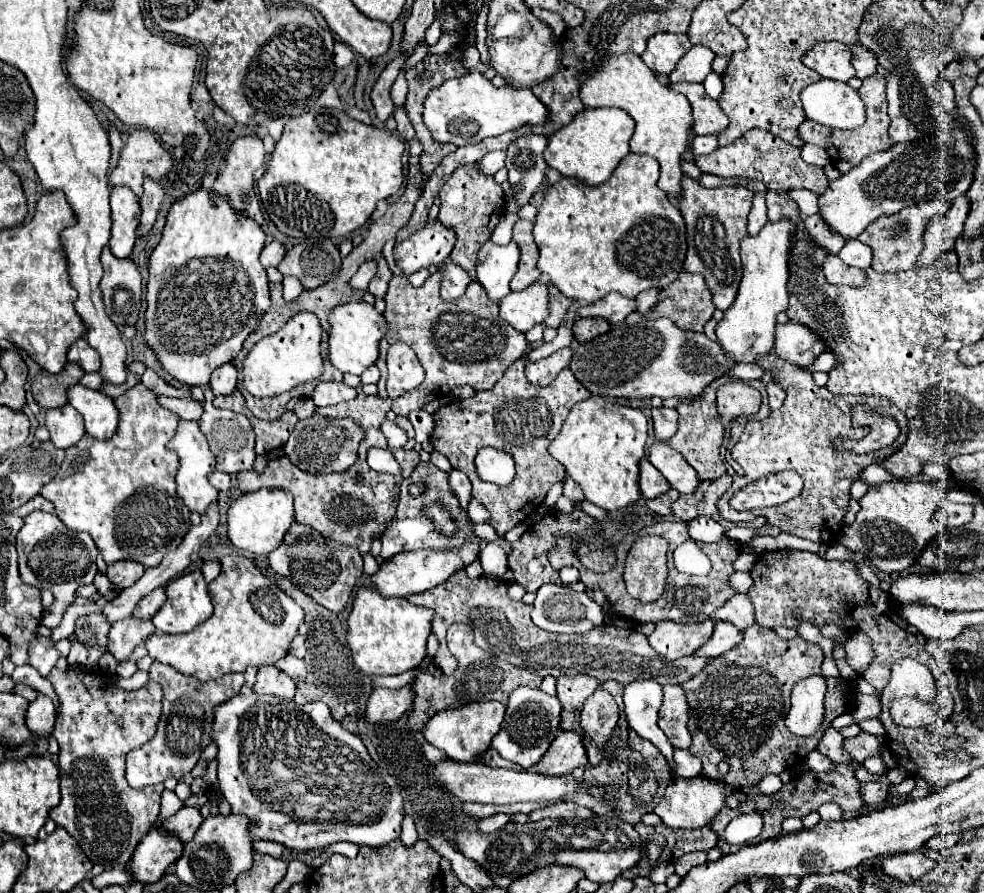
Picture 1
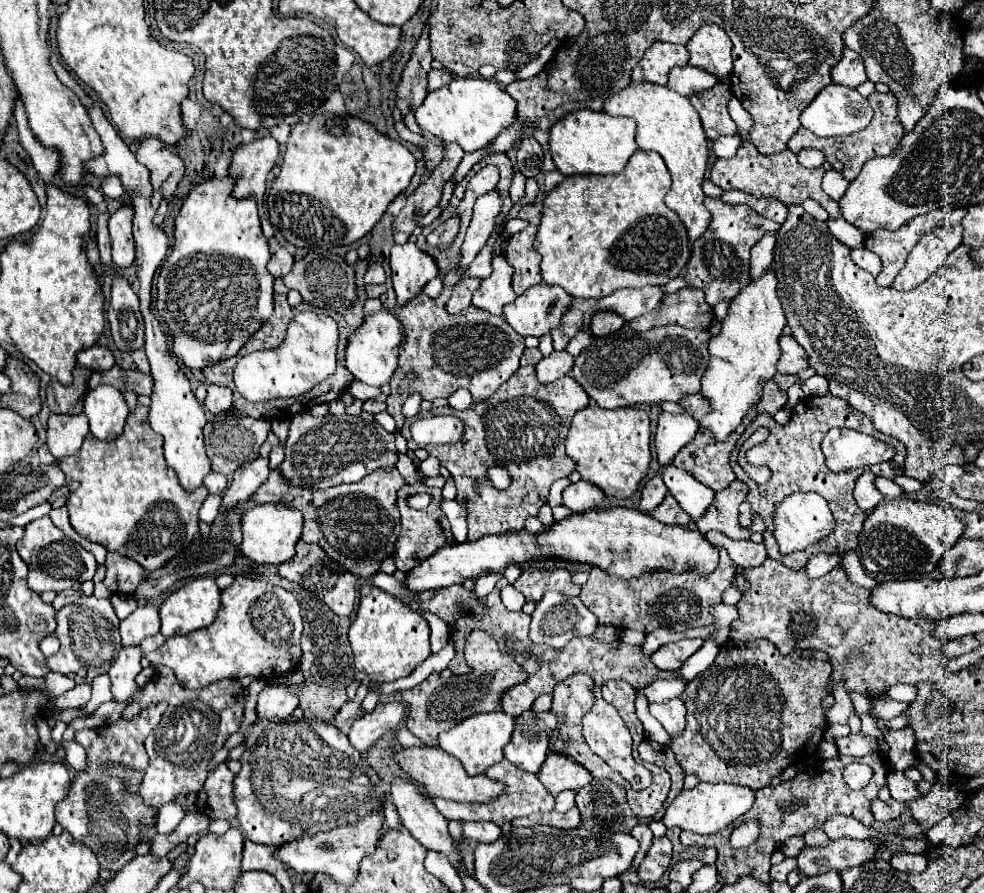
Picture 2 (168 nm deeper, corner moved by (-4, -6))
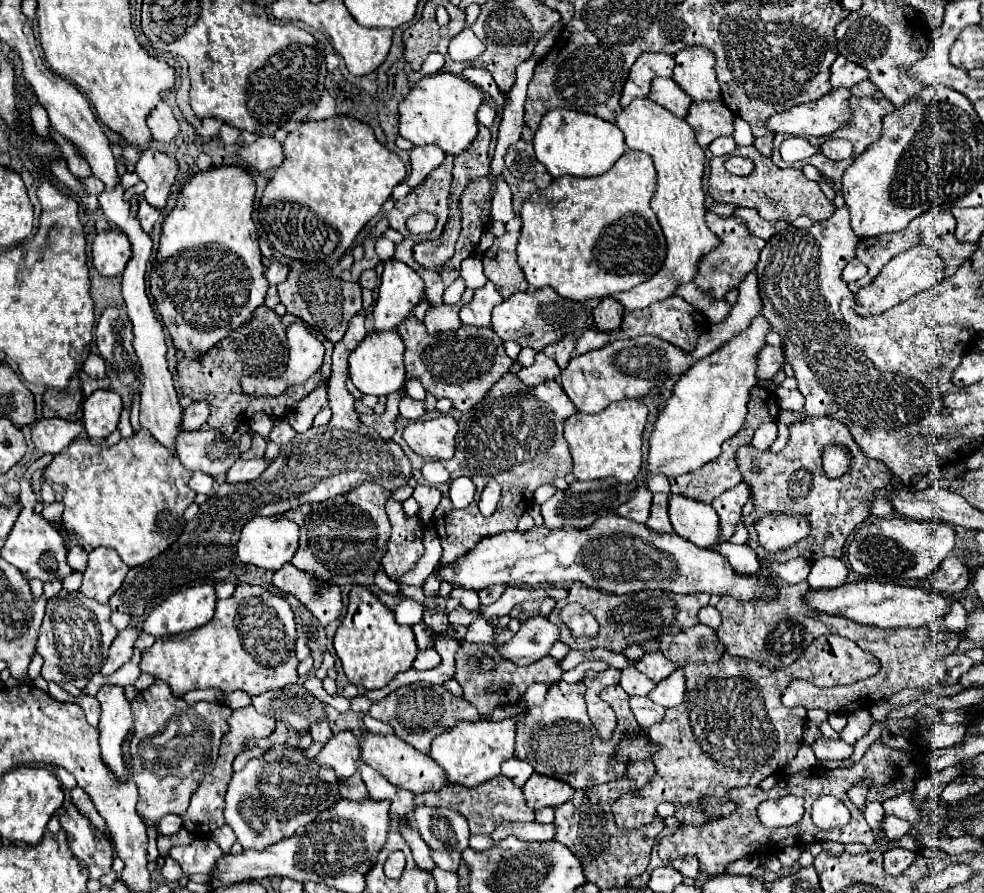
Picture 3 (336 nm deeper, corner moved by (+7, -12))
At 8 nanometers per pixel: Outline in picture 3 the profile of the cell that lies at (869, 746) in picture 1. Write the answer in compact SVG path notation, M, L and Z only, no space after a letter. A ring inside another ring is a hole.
M818 738L814 744L814 754L818 760L836 760L836 758L850 758L854 748L844 740L826 740Z

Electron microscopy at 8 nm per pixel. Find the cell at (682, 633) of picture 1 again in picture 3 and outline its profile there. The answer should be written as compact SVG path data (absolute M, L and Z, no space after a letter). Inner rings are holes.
M652 652L652 654L644 654L636 664L634 664L640 672L644 672L650 680L660 682L666 676L670 676L678 666L672 664L672 660L668 660L666 656L660 656L660 652Z

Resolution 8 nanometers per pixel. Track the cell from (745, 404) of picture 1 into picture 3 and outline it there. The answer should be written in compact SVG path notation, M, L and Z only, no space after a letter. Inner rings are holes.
M804 416L800 422L790 424L790 438L782 452L772 454L770 450L766 450L764 454L756 454L756 452L748 454L746 448L740 448L736 452L736 462L742 472L742 480L750 486L750 496L754 502L754 510L744 518L746 530L750 534L748 546L762 560L778 562L778 564L784 564L798 556L802 556L806 560L818 560L824 556L840 558L844 542L850 536L850 532L870 516L870 512L868 512L870 494L876 488L888 486L888 480L892 480L892 472L886 468L886 464L864 456L864 452L860 452L860 446L852 440L852 434L848 432L848 428L830 416ZM826 444L848 446L848 450L852 454L852 468L844 478L830 480L824 476L820 452L822 452L822 446L826 446ZM758 462L760 462L762 474L756 474L752 470L752 466ZM772 510L790 512L790 514L806 514L812 524L810 536L786 552L764 554L764 550L756 542L754 522Z

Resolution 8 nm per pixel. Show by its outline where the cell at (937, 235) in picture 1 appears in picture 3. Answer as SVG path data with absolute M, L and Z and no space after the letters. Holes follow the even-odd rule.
M920 244L916 248L910 248L908 252L902 252L900 256L894 256L872 284L868 284L866 288L856 292L856 306L854 306L856 312L862 314L862 316L882 314L888 308L908 300L912 294L922 292L926 288L932 288L936 284L936 280L940 284L946 276L946 266L944 266L944 260L940 256L934 258L936 254L938 252L934 248L928 248L928 246Z

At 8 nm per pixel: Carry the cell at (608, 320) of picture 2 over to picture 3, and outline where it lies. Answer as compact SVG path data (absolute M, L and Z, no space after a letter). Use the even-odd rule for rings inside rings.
M604 298L594 310L594 324L600 332L614 332L620 326L620 304L614 298Z

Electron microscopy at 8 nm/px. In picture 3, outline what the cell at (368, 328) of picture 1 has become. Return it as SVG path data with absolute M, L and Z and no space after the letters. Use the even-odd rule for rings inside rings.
M396 330L388 332L370 332L358 346L356 350L348 356L348 372L354 382L354 386L362 394L372 394L372 396L388 396L390 392L402 390L404 388L404 342Z

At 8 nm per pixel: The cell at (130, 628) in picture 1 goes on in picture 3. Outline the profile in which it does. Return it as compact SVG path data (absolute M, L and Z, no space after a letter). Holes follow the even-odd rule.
M104 684L98 690L96 698L102 704L102 718L98 724L102 760L110 766L116 778L126 778L130 776L130 772L124 768L122 742L134 728L130 700L126 698L124 688L114 684Z

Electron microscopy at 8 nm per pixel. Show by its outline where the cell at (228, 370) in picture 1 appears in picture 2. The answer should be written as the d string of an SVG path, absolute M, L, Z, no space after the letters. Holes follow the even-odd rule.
M207 386L207 398L205 398L205 410L213 416L219 416L231 408L231 390L225 386Z

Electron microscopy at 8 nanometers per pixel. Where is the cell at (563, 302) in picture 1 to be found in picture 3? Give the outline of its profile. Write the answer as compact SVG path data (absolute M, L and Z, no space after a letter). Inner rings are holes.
M564 336L564 340L558 340L556 344L550 344L550 346L544 348L542 352L544 352L548 358L556 360L556 364L558 364L560 368L566 368L568 360L572 358L572 352L574 352L574 342L576 342L576 338L578 338L578 336Z

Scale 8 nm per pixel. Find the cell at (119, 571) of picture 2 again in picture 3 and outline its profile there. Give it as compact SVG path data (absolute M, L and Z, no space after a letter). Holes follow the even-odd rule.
M96 548L88 554L88 568L80 592L100 604L108 604L112 592L122 586L128 570L130 568L112 548Z

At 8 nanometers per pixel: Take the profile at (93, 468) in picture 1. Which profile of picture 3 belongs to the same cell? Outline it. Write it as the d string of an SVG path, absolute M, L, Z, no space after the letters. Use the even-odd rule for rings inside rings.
M144 428L136 436L122 438L114 446L92 444L88 438L78 438L70 444L70 448L52 458L42 472L42 478L44 482L56 482L58 486L64 486L62 520L66 532L76 536L86 552L92 552L98 546L116 550L128 566L140 566L172 546L186 526L182 520L184 510L196 498L196 492L188 488L192 472L188 472L188 468L184 468L180 460L172 456L168 448L162 448L162 444L158 444Z

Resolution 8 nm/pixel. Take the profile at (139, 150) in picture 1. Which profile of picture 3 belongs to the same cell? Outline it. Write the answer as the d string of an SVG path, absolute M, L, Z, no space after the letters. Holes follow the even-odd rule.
M150 148L142 150L134 172L148 186L144 192L144 198L150 206L160 208L160 210L164 208L170 188L176 178L176 170L178 170L178 162L174 158L170 158L168 154L150 150Z

